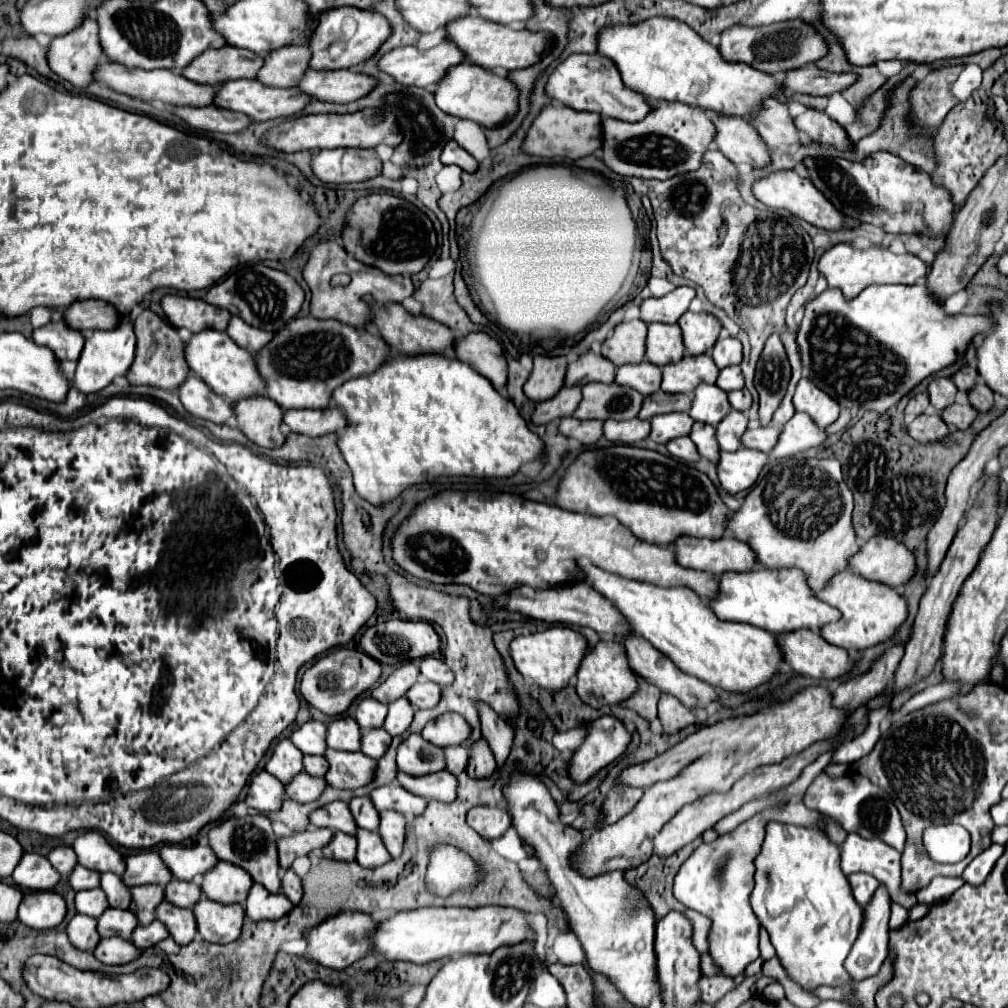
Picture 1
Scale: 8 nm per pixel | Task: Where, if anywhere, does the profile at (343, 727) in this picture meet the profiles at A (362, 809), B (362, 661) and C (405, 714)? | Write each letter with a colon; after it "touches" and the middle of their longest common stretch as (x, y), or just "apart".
A: apart
B: touches (337, 715)
C: apart

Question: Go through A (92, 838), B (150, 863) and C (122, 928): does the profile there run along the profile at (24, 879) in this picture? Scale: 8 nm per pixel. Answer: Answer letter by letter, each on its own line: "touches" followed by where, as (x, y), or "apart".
A: apart
B: apart
C: apart

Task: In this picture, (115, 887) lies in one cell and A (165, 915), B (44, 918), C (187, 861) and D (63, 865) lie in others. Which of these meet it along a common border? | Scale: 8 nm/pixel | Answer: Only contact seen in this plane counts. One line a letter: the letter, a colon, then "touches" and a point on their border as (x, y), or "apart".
A: apart
B: apart
C: apart
D: apart

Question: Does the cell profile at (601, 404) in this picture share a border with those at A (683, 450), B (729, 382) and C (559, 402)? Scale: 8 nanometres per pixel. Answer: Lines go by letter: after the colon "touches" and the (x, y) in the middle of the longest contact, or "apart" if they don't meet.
A: apart
B: apart
C: touches (580, 401)

